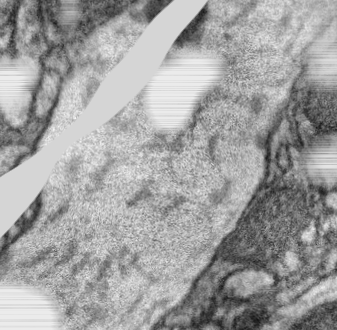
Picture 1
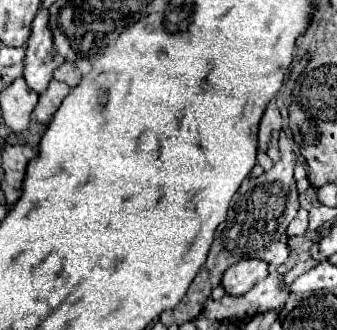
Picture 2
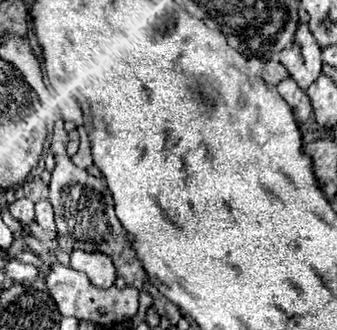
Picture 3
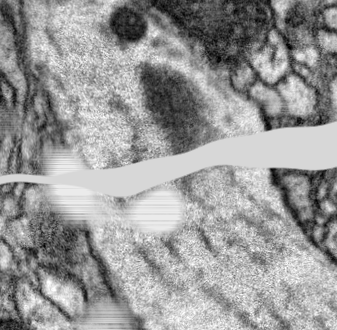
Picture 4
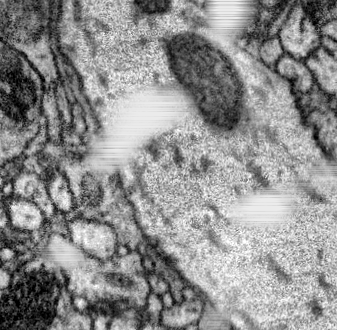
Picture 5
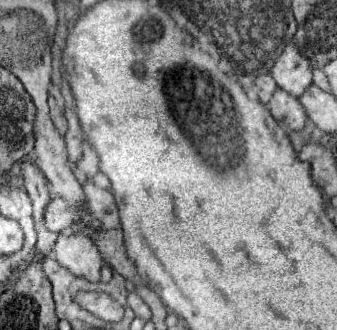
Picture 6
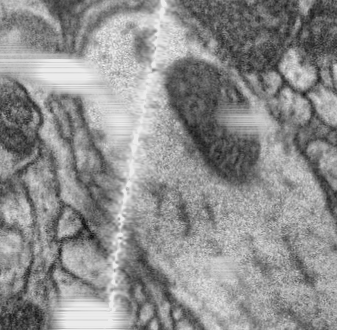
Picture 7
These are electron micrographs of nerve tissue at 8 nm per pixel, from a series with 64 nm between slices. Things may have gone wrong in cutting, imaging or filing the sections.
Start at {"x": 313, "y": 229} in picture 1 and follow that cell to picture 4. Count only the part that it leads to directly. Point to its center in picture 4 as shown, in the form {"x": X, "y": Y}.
{"x": 21, "y": 227}

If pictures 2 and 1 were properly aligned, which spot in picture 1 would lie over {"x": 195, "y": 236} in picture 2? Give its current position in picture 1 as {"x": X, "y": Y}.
{"x": 204, "y": 244}

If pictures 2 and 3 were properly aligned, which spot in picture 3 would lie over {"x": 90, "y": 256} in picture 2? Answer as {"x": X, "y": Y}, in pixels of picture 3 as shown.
{"x": 251, "y": 251}

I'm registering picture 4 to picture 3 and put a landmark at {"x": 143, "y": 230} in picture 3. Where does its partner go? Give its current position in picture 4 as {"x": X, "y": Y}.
{"x": 116, "y": 266}

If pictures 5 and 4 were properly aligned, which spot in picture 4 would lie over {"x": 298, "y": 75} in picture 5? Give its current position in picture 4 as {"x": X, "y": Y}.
{"x": 269, "y": 102}

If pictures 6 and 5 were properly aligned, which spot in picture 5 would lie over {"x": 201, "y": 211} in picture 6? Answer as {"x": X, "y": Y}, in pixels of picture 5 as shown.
{"x": 212, "y": 181}

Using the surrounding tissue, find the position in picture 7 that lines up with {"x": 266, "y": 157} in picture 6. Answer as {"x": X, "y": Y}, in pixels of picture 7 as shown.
{"x": 272, "y": 152}

